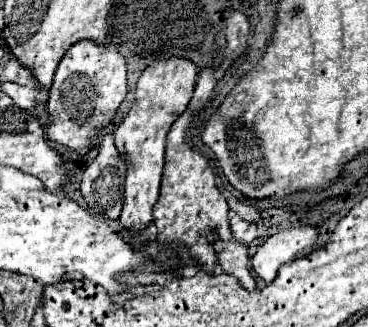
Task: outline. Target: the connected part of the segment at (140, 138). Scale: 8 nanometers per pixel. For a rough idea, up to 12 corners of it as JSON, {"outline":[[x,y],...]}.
{"outline":[[149,64],[113,132],[129,166],[119,222],[143,230],[159,196],[167,132],[197,66]]}

